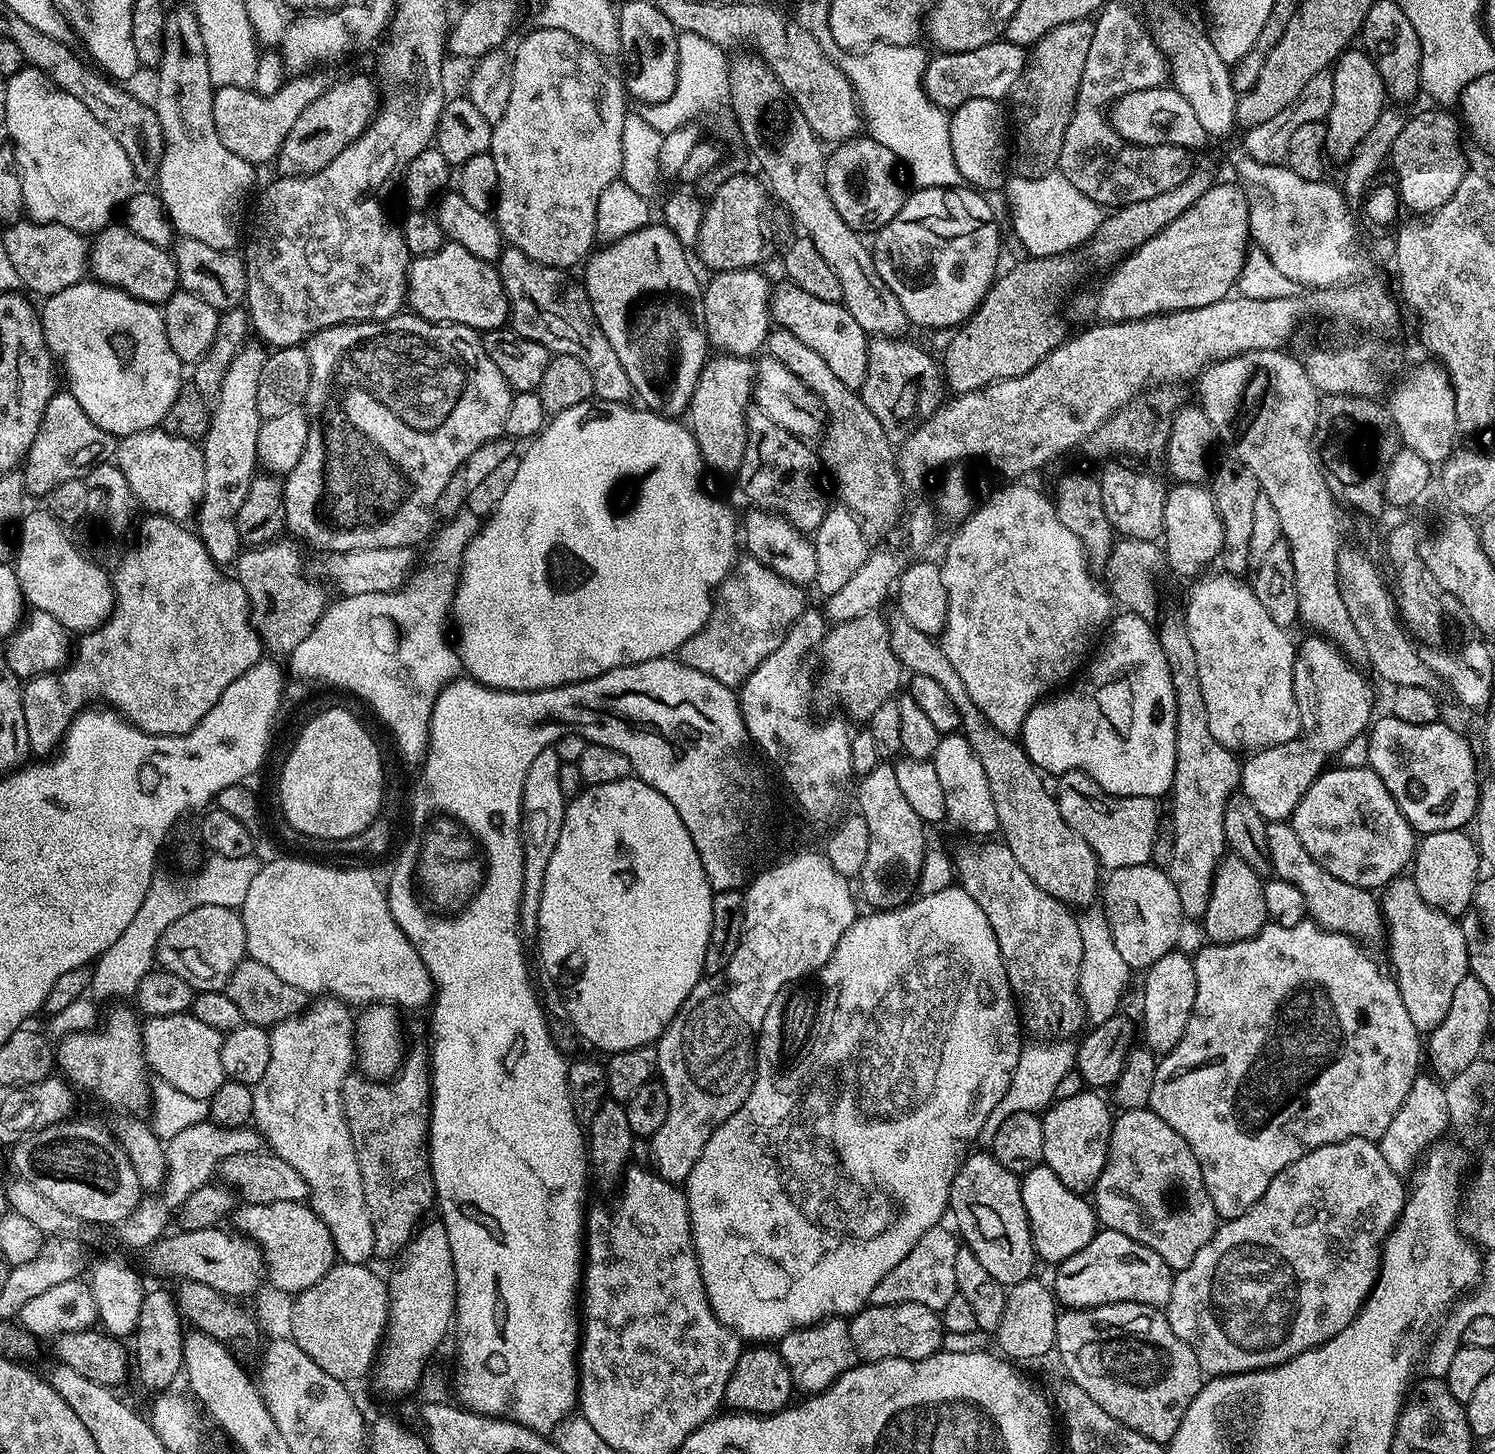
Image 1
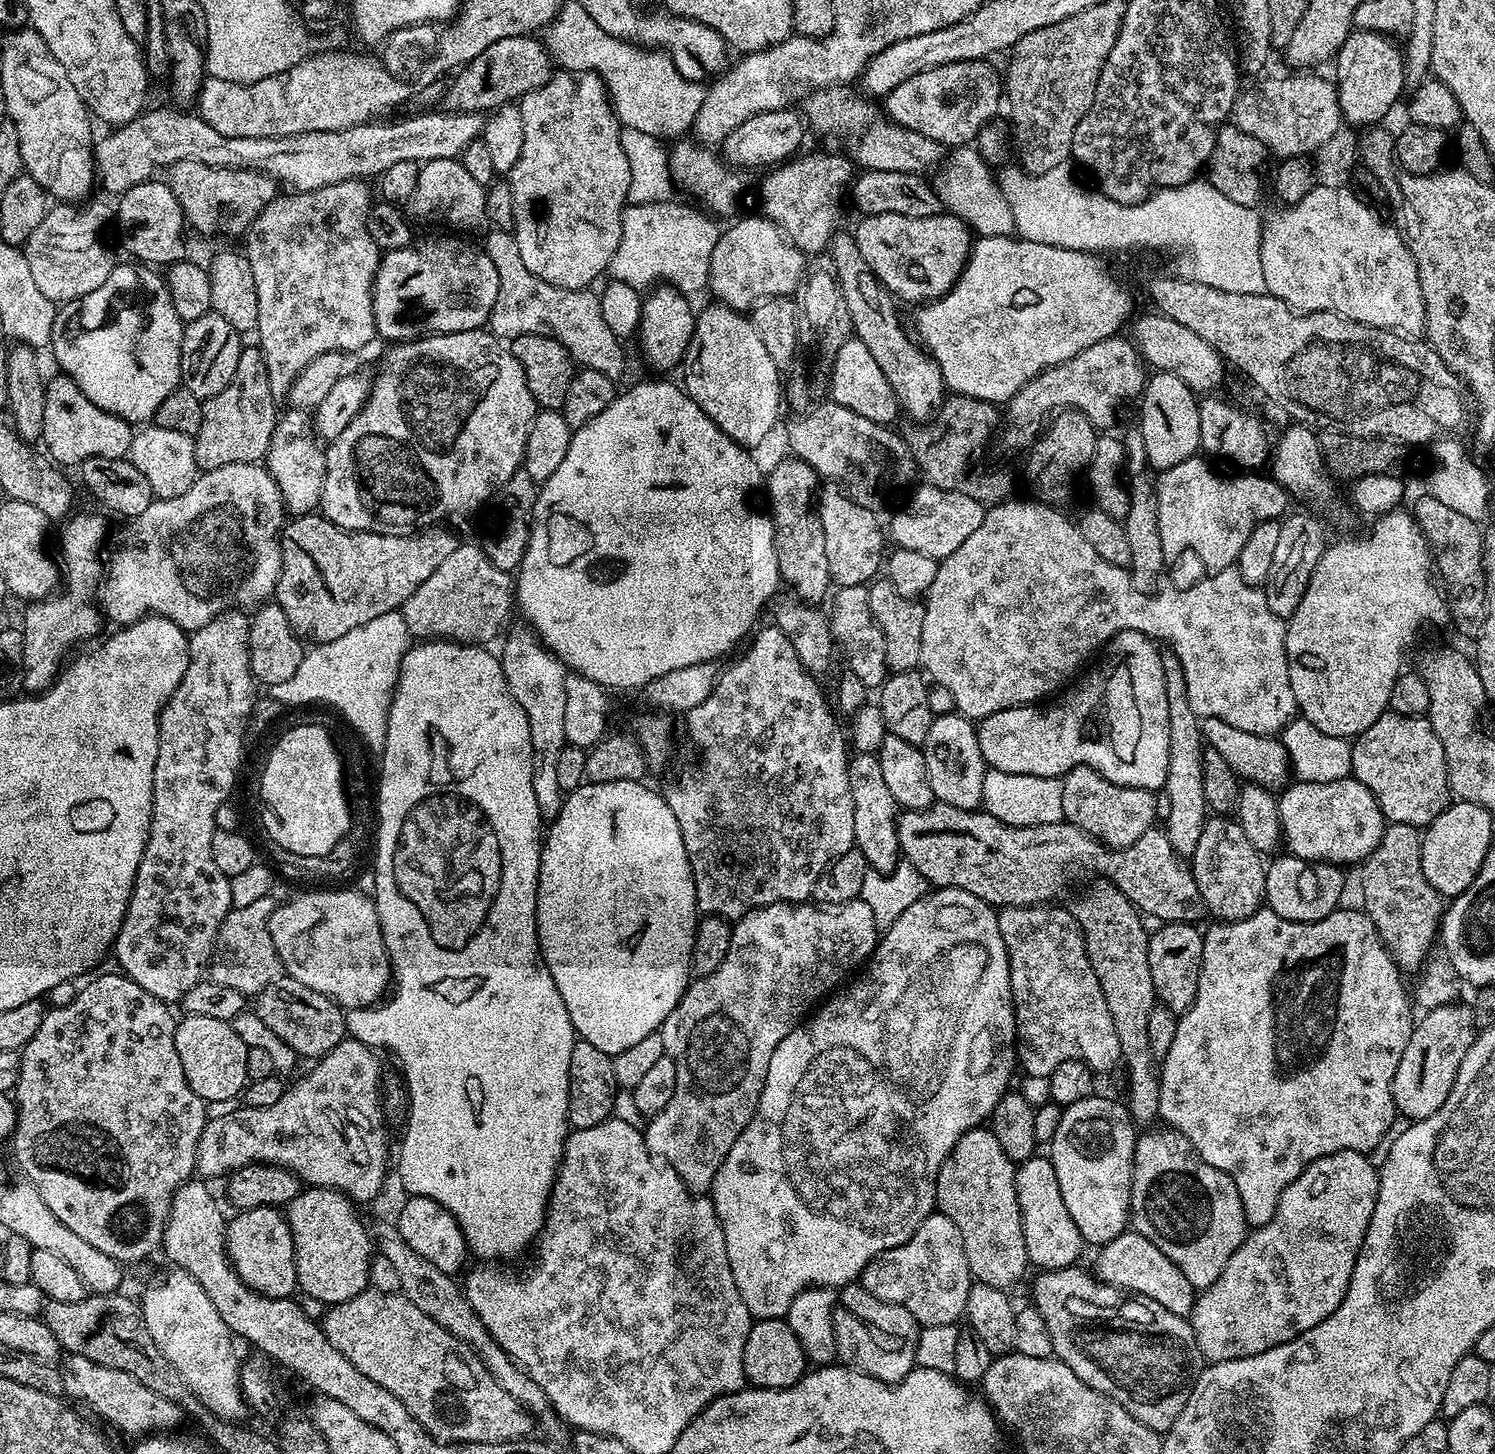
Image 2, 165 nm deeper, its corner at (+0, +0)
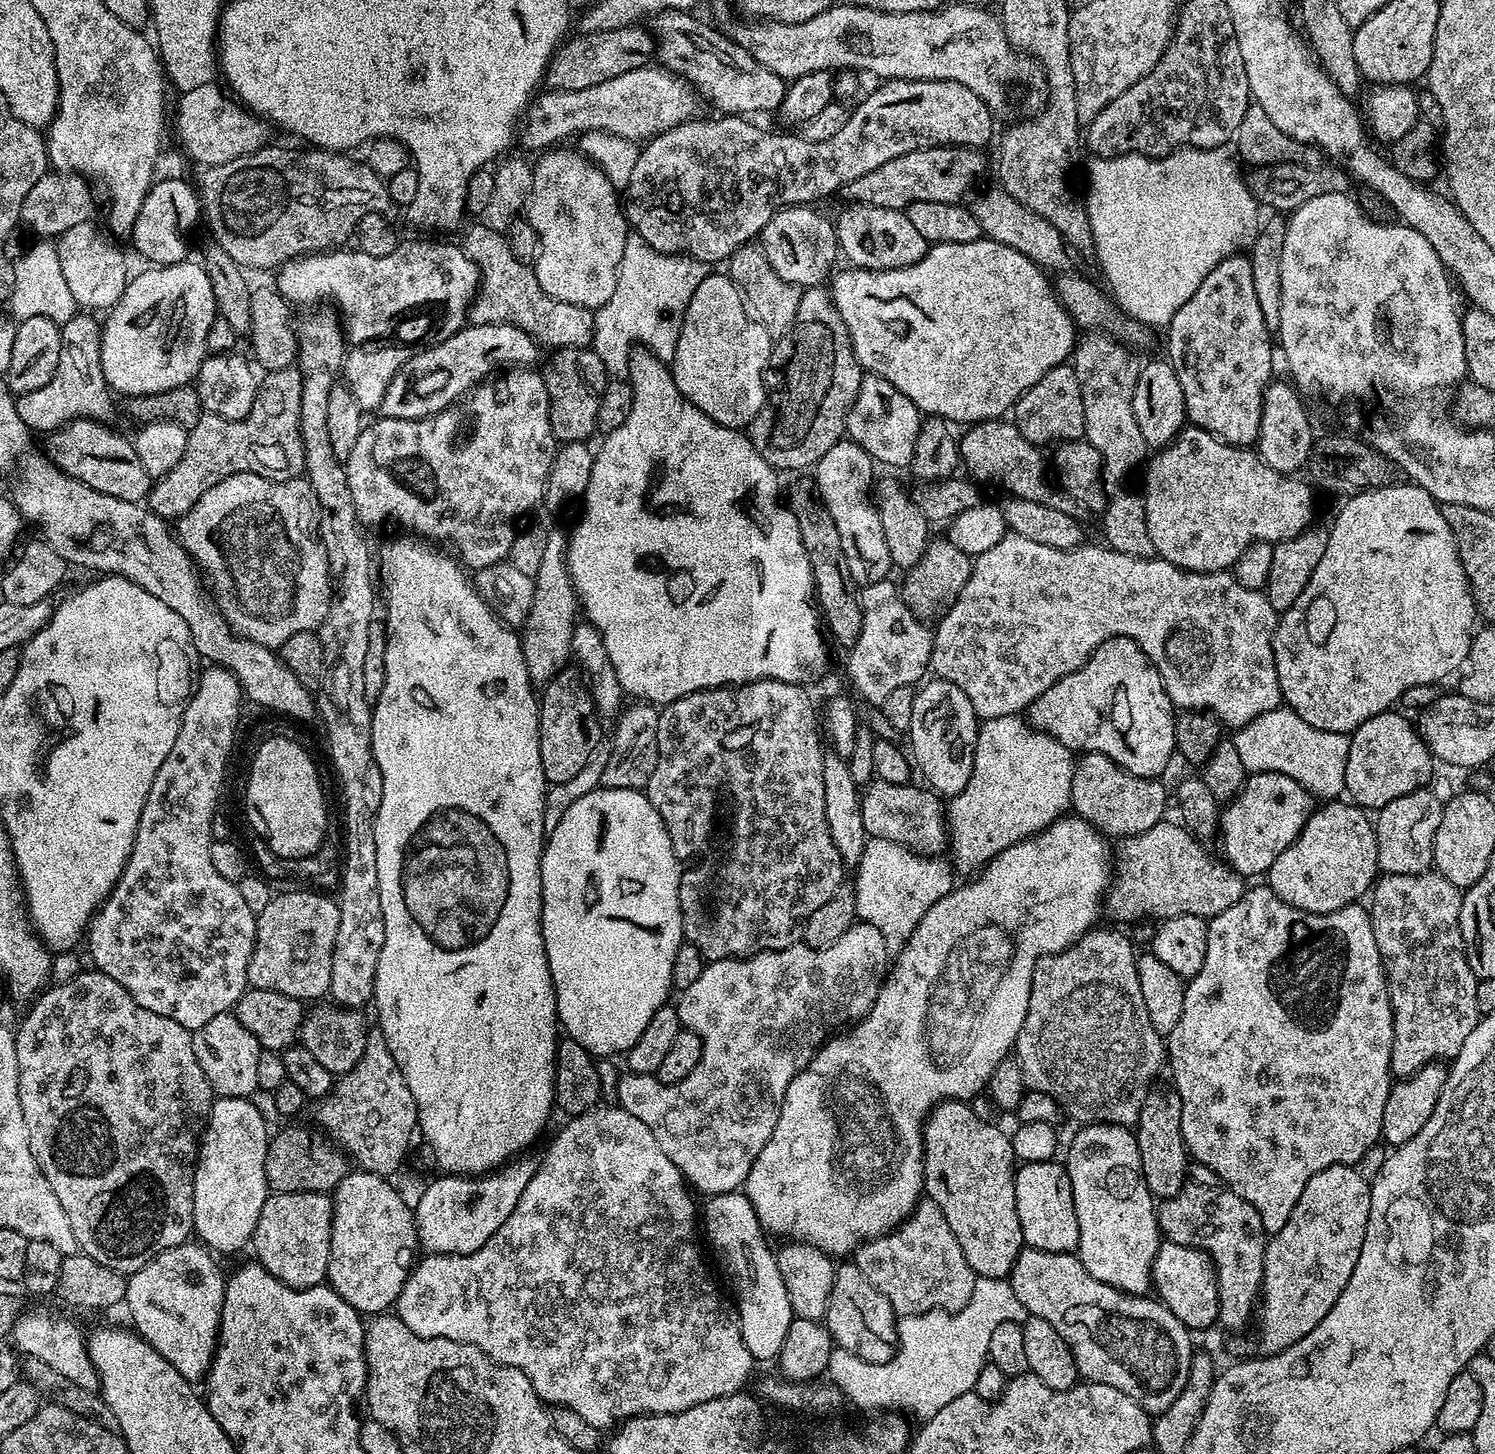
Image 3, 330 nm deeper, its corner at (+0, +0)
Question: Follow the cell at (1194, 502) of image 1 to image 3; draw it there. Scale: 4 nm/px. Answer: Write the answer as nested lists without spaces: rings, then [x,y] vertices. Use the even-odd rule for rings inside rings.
[[[1195,426],[1181,428],[1165,448],[1159,449],[1147,461],[1143,476],[1146,530],[1150,530],[1150,542],[1154,542],[1156,556],[1185,572],[1231,569],[1246,546],[1259,540],[1279,542],[1300,536],[1313,527],[1312,519],[1316,516],[1316,496],[1307,479],[1296,480],[1300,478],[1274,470],[1266,466],[1260,453],[1252,448],[1235,448]]]

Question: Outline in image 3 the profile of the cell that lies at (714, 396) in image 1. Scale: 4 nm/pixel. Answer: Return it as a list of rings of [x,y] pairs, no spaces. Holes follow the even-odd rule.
[[[710,274],[698,285],[698,290],[694,290],[694,298],[690,298],[690,306],[686,306],[678,346],[670,362],[672,377],[678,390],[682,390],[685,398],[694,402],[702,414],[727,428],[747,429],[762,410],[766,399],[764,372],[768,369],[773,343],[773,336],[757,320],[753,320],[736,283],[726,274]]]

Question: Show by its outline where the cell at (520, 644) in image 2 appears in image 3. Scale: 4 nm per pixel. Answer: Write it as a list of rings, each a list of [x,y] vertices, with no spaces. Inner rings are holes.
[[[552,528],[546,538],[546,550],[535,576],[533,605],[519,633],[528,677],[533,685],[543,686],[564,671],[572,656],[574,626],[578,623],[576,587],[568,569],[568,536],[560,528]]]

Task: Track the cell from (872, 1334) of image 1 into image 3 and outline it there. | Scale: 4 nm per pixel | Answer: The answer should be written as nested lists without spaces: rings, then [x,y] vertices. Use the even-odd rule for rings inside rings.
[[[844,1262],[837,1267],[834,1290],[830,1290],[830,1302],[826,1306],[823,1323],[828,1326],[835,1347],[848,1350],[866,1362],[890,1362],[896,1354],[896,1345],[900,1343],[895,1310],[886,1298],[882,1298],[882,1294],[878,1294],[878,1290],[874,1290],[874,1286],[870,1286],[866,1274],[858,1270],[855,1262]]]

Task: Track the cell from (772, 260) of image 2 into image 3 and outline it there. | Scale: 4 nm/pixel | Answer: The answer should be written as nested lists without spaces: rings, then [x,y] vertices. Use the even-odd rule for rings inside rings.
[[[812,206],[782,208],[772,215],[770,222],[766,222],[758,237],[770,266],[774,266],[776,273],[786,282],[796,284],[802,290],[823,285],[837,267],[836,225],[814,209]]]

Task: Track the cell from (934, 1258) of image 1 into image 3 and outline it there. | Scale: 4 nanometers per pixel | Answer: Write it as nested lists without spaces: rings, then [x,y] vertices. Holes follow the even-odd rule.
[[[921,1199],[915,1210],[908,1215],[904,1223],[893,1228],[884,1236],[867,1240],[854,1253],[854,1262],[862,1274],[870,1281],[870,1286],[890,1302],[897,1317],[921,1316],[927,1312],[957,1312],[970,1302],[970,1294],[974,1294],[974,1286],[978,1279],[976,1271],[966,1262],[966,1254],[962,1254],[962,1246],[958,1246],[958,1238],[954,1238],[954,1230],[946,1226],[946,1218],[934,1201]]]

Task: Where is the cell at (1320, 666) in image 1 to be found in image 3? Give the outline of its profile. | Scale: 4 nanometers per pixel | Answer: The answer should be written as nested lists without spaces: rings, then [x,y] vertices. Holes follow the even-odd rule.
[[[1401,482],[1391,484],[1388,488],[1372,488],[1368,492],[1358,492],[1355,496],[1347,497],[1343,503],[1328,532],[1326,554],[1322,554],[1322,562],[1314,566],[1314,574],[1310,582],[1306,582],[1306,590],[1298,594],[1298,602],[1294,602],[1294,606],[1290,606],[1276,621],[1272,649],[1280,679],[1281,697],[1285,701],[1294,702],[1297,714],[1306,722],[1310,722],[1310,726],[1327,732],[1351,734],[1358,726],[1362,726],[1362,722],[1370,722],[1370,718],[1389,711],[1399,701],[1400,696],[1410,690],[1410,686],[1440,684],[1455,668],[1463,669],[1472,645],[1478,613],[1476,600],[1472,597],[1472,588],[1466,578],[1466,570],[1460,561],[1456,539],[1450,530],[1450,522],[1446,522],[1443,507],[1436,503],[1436,499],[1425,488],[1411,482]]]

